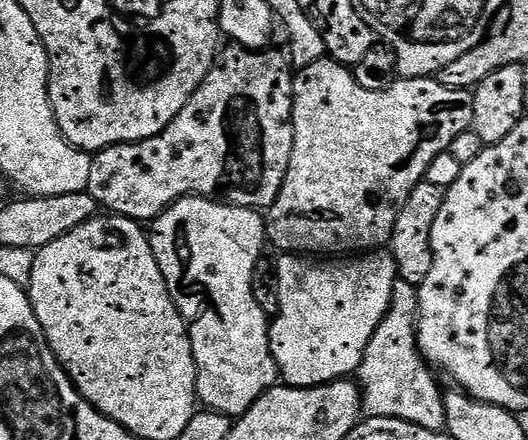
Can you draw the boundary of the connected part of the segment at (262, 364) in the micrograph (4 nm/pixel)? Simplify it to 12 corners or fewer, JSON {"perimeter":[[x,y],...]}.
{"perimeter":[[188,195],[150,248],[197,402],[240,417],[280,379],[253,207]]}

